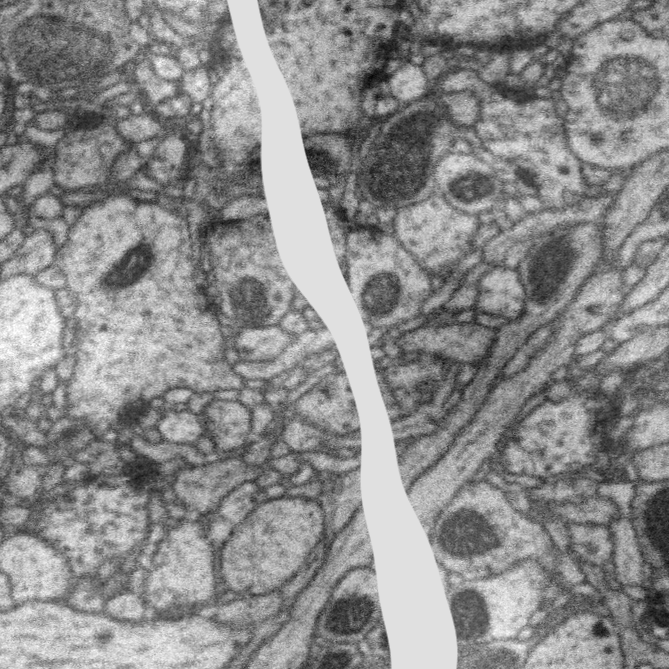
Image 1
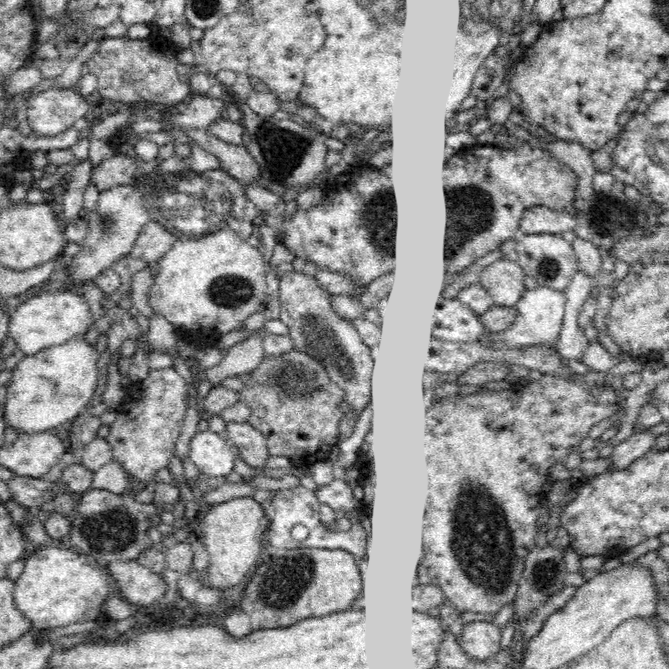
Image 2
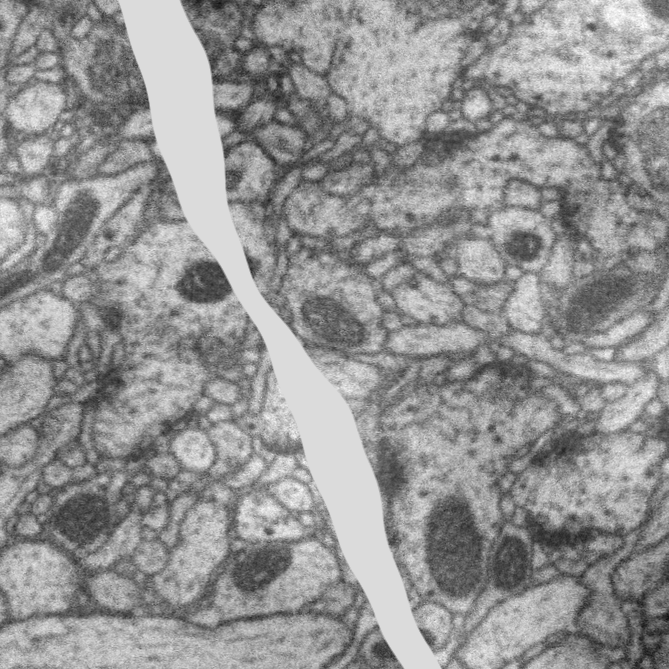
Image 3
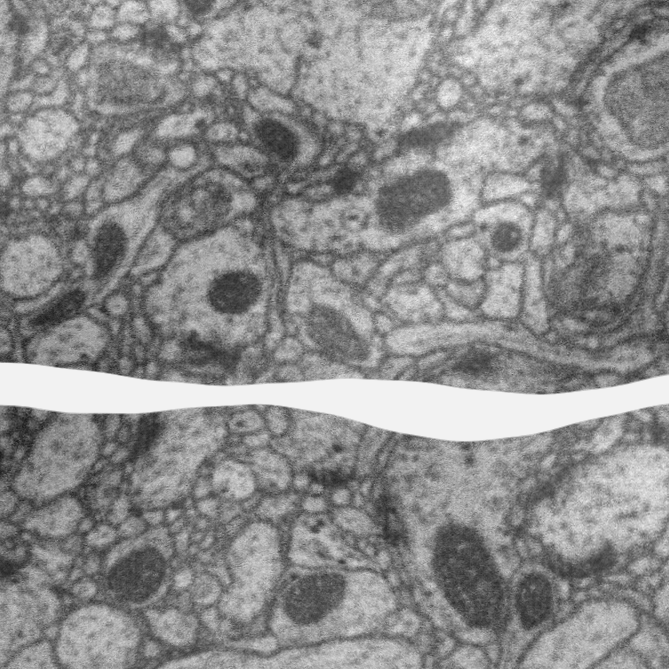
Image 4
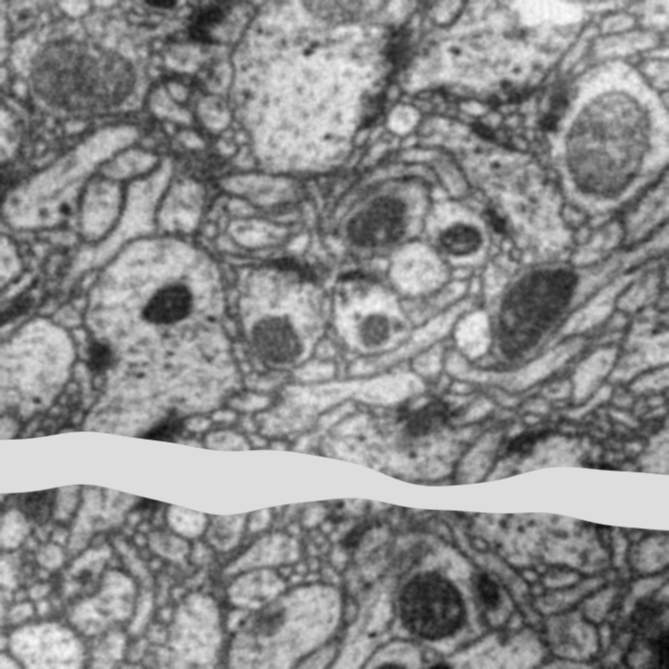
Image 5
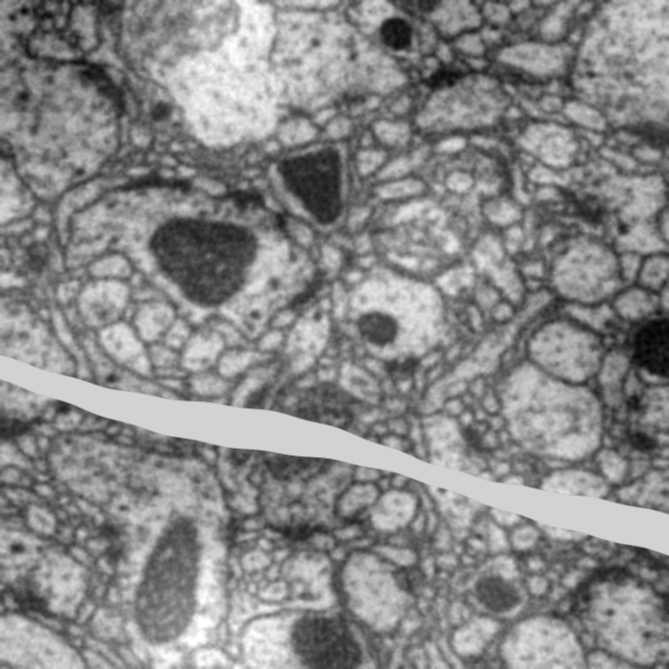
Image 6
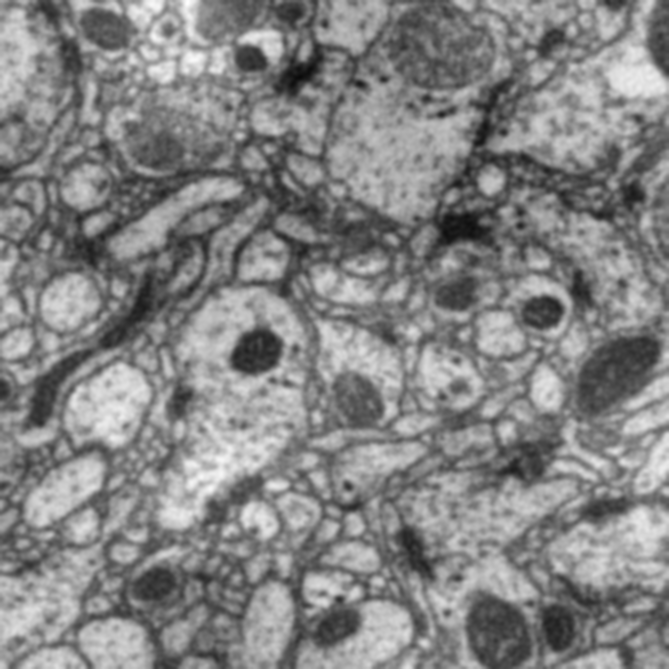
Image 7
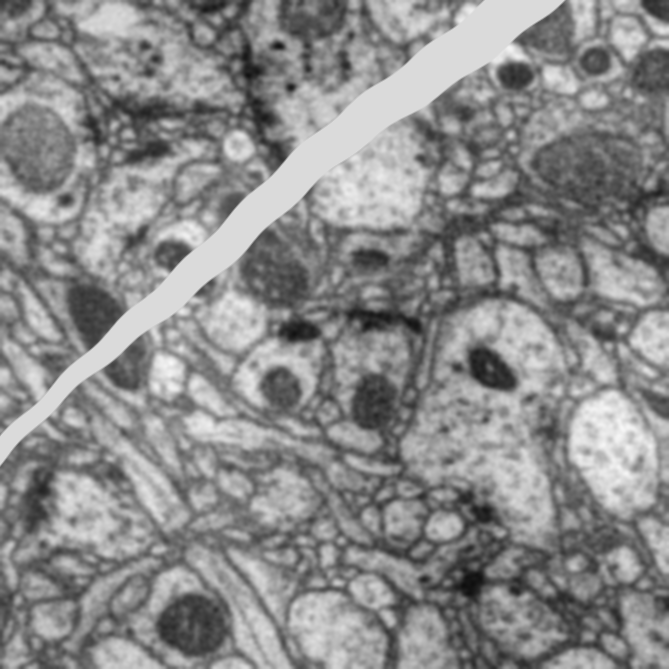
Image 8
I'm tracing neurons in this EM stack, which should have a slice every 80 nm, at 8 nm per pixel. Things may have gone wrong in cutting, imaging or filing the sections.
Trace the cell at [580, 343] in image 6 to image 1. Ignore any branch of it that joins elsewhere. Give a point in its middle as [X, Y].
[18, 333]

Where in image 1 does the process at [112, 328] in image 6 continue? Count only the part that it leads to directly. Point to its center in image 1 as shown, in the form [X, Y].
[501, 294]

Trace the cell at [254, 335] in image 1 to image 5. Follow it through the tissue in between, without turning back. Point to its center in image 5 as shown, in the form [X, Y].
[314, 372]

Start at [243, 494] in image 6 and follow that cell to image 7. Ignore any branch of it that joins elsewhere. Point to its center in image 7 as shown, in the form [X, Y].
[363, 374]

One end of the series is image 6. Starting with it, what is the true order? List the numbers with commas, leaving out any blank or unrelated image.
6, 2, 4, 3, 7, 5, 8, 1

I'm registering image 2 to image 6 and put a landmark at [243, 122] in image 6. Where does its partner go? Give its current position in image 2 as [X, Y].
[357, 94]

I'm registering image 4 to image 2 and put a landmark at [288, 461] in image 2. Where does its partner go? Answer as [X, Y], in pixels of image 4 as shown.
[312, 483]

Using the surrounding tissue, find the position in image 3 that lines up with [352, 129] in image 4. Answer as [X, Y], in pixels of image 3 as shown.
[382, 121]

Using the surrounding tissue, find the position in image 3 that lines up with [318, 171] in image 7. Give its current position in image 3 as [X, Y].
[317, 85]

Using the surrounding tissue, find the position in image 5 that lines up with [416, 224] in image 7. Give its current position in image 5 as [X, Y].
[331, 164]

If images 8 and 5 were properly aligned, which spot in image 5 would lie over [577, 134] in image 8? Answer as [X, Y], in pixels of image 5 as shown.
[93, 42]

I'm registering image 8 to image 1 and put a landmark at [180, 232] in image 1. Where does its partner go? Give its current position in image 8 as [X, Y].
[446, 330]

